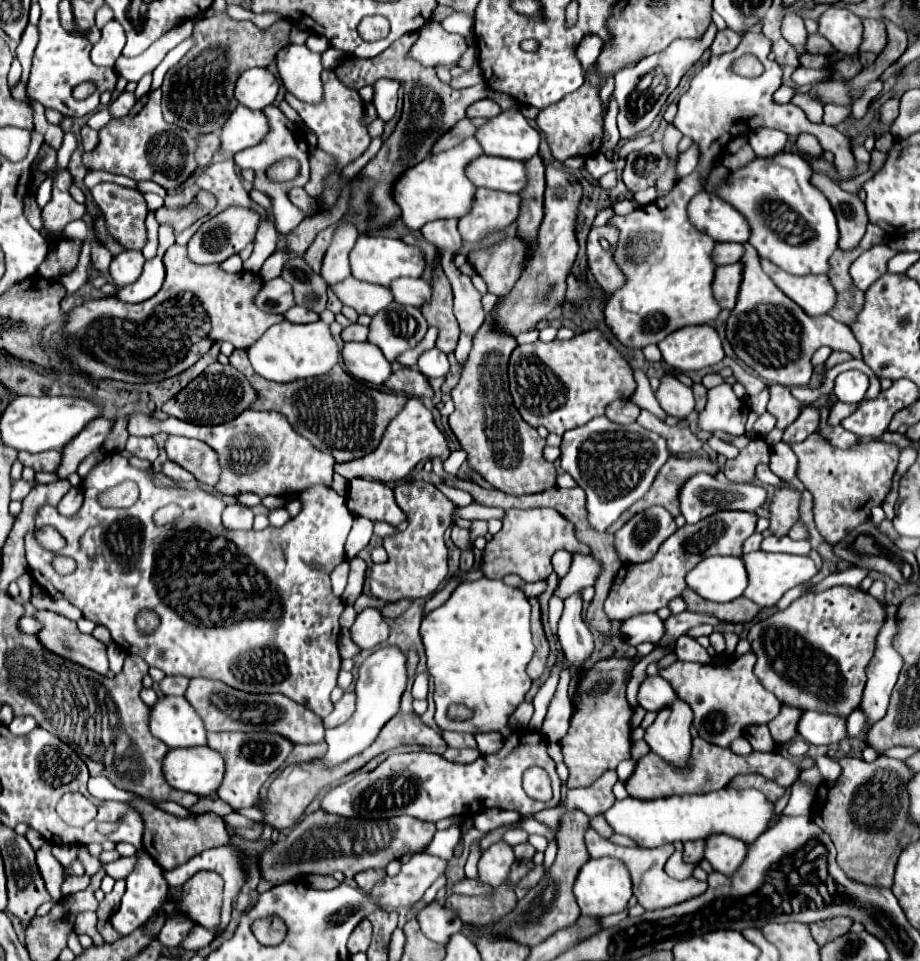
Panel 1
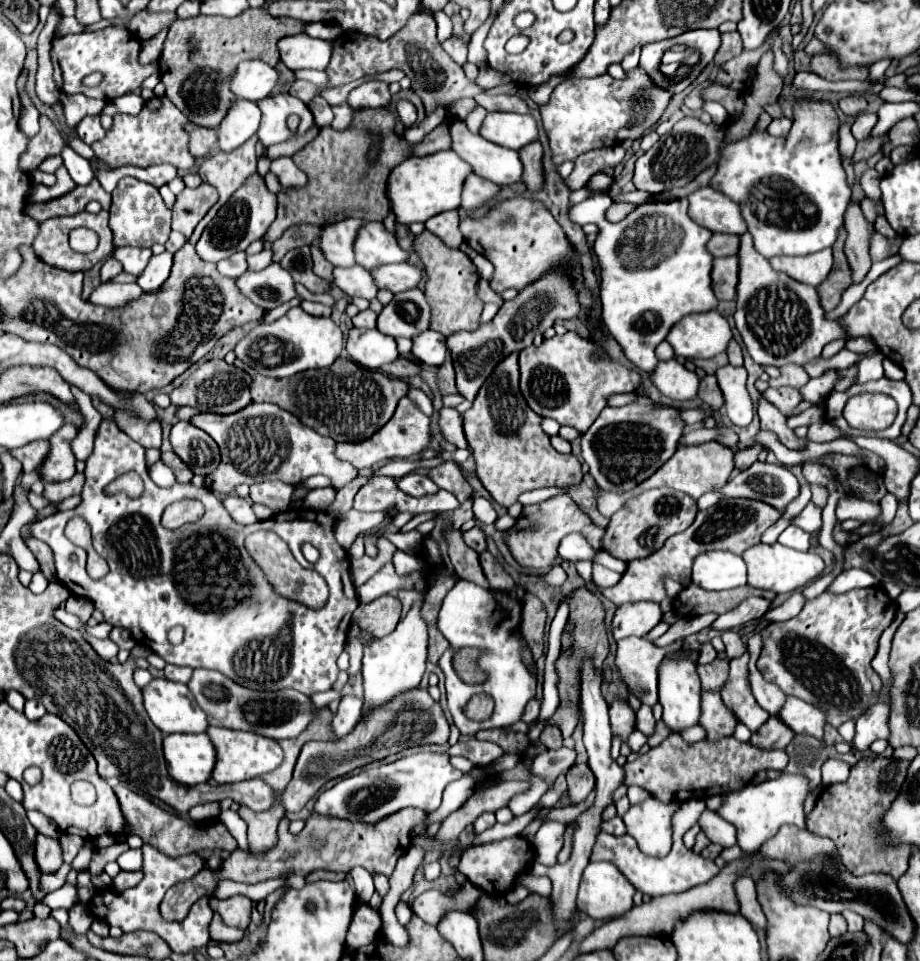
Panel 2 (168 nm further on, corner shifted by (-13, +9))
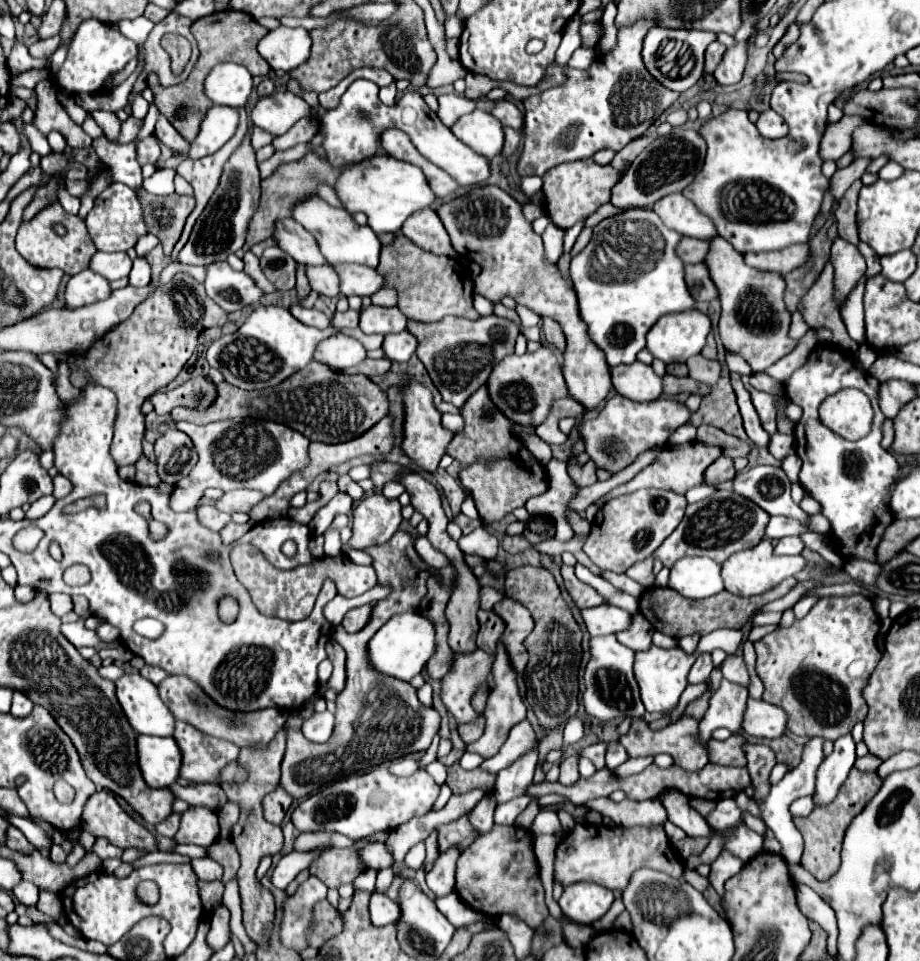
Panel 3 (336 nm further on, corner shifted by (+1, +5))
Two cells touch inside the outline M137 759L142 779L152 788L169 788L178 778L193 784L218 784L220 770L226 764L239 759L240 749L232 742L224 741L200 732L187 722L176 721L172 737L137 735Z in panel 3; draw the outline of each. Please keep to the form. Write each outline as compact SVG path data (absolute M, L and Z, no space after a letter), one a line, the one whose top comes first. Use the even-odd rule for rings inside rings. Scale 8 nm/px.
M176 721L171 738L177 742L179 752L182 754L179 778L183 778L189 783L216 785L219 783L220 770L225 769L229 762L239 759L240 749L234 743L200 732L187 722Z
M137 735L137 759L142 779L152 788L169 788L179 778L182 754L171 737Z

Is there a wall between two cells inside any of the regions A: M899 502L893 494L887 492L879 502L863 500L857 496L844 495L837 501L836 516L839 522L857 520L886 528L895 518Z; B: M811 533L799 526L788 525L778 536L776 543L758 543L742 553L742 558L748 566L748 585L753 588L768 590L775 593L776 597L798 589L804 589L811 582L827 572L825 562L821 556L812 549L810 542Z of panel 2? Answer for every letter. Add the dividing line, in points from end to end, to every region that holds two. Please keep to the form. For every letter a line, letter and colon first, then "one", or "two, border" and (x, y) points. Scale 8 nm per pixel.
A: two, border (878, 502), (880, 511), (877, 517), (887, 524)
B: two, border (777, 542), (796, 550), (805, 551), (812, 549)

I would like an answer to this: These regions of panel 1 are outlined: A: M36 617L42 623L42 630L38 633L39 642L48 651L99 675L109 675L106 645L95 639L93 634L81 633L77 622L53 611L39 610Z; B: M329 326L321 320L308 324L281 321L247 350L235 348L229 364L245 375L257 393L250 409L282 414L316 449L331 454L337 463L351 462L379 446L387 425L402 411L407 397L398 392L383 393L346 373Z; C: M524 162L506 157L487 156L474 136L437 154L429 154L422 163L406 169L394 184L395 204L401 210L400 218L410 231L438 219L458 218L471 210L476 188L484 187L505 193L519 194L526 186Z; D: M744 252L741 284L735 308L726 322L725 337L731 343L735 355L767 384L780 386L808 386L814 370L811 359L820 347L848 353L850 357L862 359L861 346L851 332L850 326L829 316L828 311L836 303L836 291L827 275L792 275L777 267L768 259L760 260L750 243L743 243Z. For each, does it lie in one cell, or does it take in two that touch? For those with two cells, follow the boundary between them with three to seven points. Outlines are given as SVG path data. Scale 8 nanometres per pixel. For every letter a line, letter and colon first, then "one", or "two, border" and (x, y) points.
A: one
B: two, border (246, 350), (250, 366), (262, 378), (275, 382), (325, 374), (340, 363)
C: two, border (484, 154), (474, 158), (465, 168), (466, 177), (476, 187)
D: two, border (760, 260), (762, 270), (772, 282), (808, 314), (827, 314)

